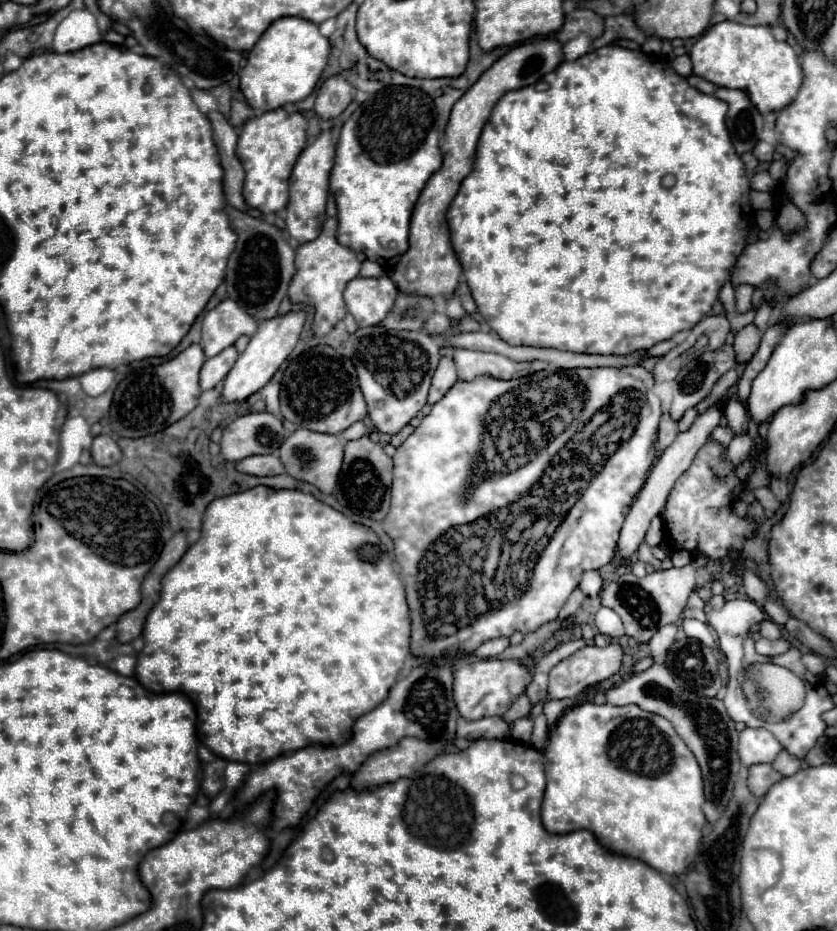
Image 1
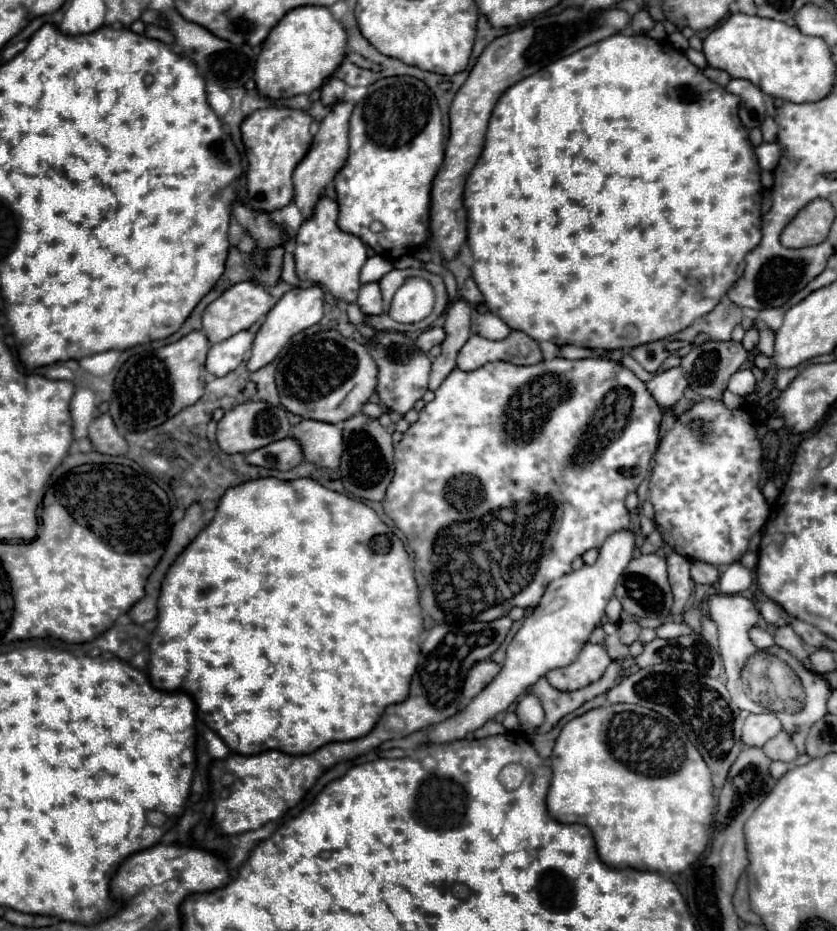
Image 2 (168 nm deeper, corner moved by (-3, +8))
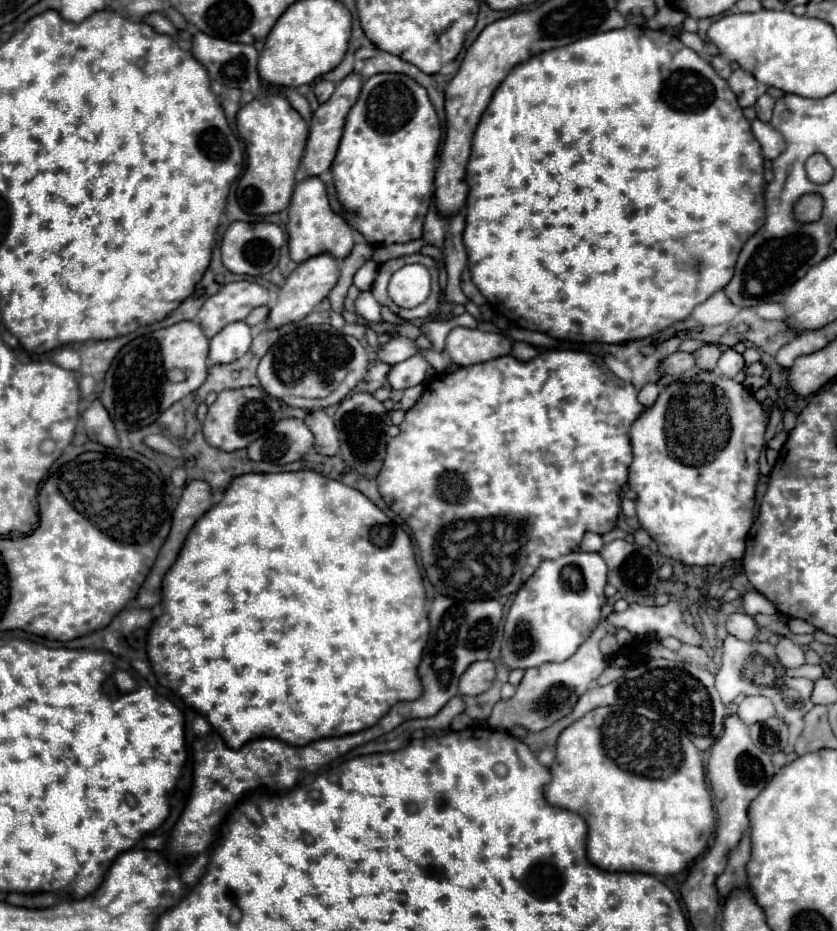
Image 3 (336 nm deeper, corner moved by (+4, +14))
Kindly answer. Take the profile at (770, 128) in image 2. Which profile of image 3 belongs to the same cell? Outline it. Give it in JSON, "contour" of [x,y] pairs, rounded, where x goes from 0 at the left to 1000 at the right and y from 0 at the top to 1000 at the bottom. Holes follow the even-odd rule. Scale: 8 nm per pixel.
{"contour":[[[912,100],[904,111],[902,111],[902,117],[904,117],[904,126],[909,130],[919,130],[921,128],[921,121],[924,121],[924,113],[926,113],[926,106],[919,102],[919,100]]]}

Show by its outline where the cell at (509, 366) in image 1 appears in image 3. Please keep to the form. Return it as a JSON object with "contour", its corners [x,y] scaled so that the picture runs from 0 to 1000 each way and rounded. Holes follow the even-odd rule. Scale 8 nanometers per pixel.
{"contour":[[[546,351],[534,360],[532,377],[548,394],[608,381],[611,366],[600,357]]]}

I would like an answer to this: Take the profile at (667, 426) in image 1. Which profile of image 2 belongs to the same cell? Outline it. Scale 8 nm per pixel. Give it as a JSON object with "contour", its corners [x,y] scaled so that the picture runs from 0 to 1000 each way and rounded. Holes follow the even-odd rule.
{"contour":[[[812,394],[798,396],[772,411],[774,420],[779,422],[779,426],[784,429],[784,433],[791,439],[803,439],[810,433],[810,429],[817,424],[820,414],[822,411],[820,411],[820,405]]]}

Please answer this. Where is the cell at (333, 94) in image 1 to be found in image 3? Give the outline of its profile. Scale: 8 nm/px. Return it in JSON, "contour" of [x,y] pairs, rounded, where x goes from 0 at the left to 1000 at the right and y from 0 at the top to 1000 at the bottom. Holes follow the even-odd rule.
{"contour":[[[381,85],[381,87],[374,91],[374,98],[376,98],[376,102],[379,102],[379,108],[381,108],[381,111],[388,111],[388,108],[395,104],[395,100],[400,98],[400,89],[398,89],[398,87],[391,87],[391,85]]]}

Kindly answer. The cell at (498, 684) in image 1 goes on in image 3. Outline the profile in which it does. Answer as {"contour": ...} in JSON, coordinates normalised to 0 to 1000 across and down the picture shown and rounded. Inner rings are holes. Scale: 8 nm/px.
{"contour":[[[568,710],[568,714],[560,714],[558,723],[553,723],[548,731],[551,747],[575,747],[579,744],[589,729],[591,729],[591,714],[587,710]]]}

